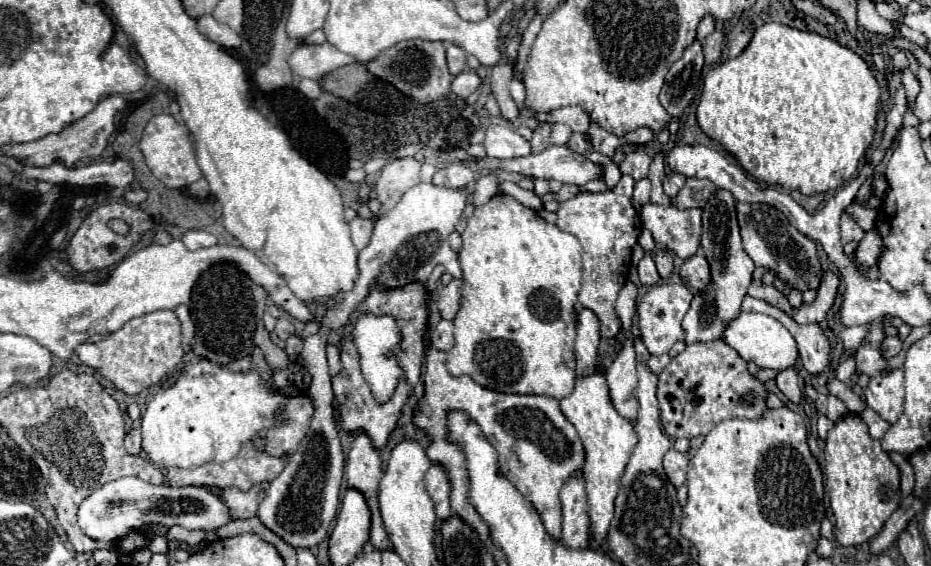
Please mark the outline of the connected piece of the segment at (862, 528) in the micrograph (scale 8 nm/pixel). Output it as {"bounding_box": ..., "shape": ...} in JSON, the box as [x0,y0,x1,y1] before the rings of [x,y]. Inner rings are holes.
{"bounding_box":[825,413,899,547],"shape":[[[847,413],[825,439],[825,489],[835,515],[835,537],[841,545],[857,547],[871,541],[899,507],[899,469],[877,439],[869,437],[865,421]]]}

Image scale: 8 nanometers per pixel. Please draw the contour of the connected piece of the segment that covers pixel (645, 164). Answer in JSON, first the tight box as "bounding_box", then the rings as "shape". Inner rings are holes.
{"bounding_box":[619,149,651,181],"shape":[[[635,149],[635,151],[627,153],[627,157],[619,165],[619,169],[623,175],[631,175],[635,181],[639,181],[639,179],[647,177],[649,165],[651,165],[651,157],[643,149]]]}

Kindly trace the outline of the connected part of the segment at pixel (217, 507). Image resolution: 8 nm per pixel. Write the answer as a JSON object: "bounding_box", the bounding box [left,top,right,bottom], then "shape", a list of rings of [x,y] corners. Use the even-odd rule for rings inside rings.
{"bounding_box":[77,477,231,541],"shape":[[[139,477],[115,479],[93,491],[79,505],[77,519],[81,531],[97,541],[115,541],[151,523],[167,527],[181,525],[185,529],[203,529],[207,531],[207,541],[215,541],[217,537],[213,531],[231,521],[229,509],[223,505],[223,501],[205,487],[175,489],[171,485],[151,485]]]}

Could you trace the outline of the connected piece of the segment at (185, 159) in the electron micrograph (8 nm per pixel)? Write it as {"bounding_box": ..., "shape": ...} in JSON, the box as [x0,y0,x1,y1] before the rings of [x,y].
{"bounding_box":[139,115,201,189],"shape":[[[153,115],[149,123],[143,129],[143,137],[139,143],[139,149],[145,157],[145,163],[149,165],[151,173],[163,181],[169,189],[189,187],[197,179],[201,179],[201,169],[195,163],[195,151],[193,143],[189,139],[189,129],[181,123],[177,123],[171,115]]]}

